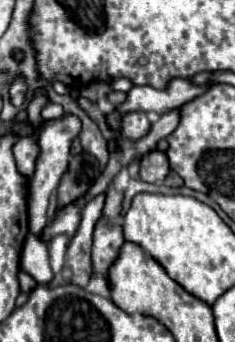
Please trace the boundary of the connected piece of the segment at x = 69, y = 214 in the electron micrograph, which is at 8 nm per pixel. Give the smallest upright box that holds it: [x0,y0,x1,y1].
[42,202,80,240]

